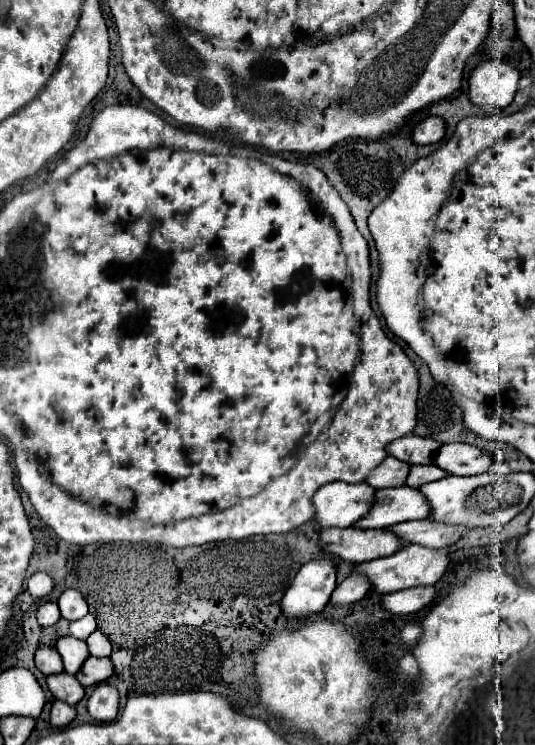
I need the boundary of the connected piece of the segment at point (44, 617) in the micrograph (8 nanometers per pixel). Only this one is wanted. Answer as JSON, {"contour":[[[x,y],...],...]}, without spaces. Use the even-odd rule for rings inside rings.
{"contour":[[[46,602],[38,608],[38,622],[40,626],[52,626],[60,620],[60,610],[56,602]]]}

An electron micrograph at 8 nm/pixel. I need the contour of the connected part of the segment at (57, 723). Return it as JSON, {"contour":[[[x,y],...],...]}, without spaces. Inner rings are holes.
{"contour":[[[56,700],[56,702],[52,704],[50,724],[52,724],[54,728],[66,728],[74,718],[76,718],[76,708],[74,708],[74,706],[68,706],[68,704],[62,702],[62,700]]]}

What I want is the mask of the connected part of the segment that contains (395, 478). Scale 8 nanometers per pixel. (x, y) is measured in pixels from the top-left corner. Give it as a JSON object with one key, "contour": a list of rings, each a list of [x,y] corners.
{"contour":[[[386,456],[382,460],[382,464],[378,464],[368,474],[366,484],[370,484],[376,490],[390,488],[390,486],[402,486],[406,482],[408,470],[410,470],[410,466],[406,462],[400,462],[398,458],[392,458],[392,456]]]}

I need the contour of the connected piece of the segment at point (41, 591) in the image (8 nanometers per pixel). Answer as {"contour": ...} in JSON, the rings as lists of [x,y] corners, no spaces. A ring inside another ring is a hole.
{"contour":[[[36,572],[30,580],[28,580],[28,592],[34,596],[34,598],[42,598],[46,594],[50,594],[54,582],[52,578],[46,574],[46,572]]]}

